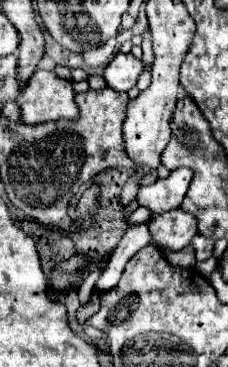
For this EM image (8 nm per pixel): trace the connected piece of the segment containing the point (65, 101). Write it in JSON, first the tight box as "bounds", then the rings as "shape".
{"bounds":[16,71,78,125],"shape":[[[34,71],[16,101],[22,109],[22,121],[26,125],[58,119],[74,121],[78,117],[72,81],[58,77],[56,71]]]}

